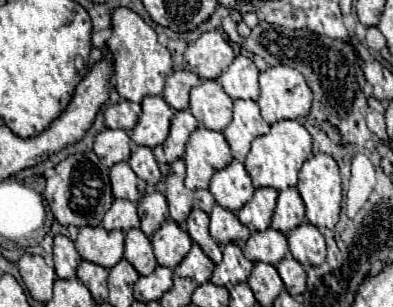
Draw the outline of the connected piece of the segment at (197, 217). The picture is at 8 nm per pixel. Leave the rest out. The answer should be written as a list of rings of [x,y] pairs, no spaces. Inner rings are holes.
[[[192,209],[190,217],[186,219],[186,229],[188,229],[188,235],[192,237],[192,241],[196,241],[214,263],[222,261],[222,251],[208,233],[208,215],[202,213],[202,209]]]

